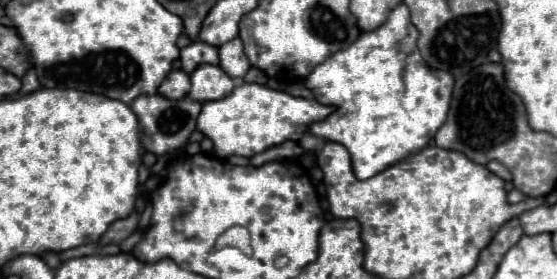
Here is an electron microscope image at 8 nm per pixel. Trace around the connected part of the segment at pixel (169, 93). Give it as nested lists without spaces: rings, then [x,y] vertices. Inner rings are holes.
[[[173,69],[159,85],[157,93],[167,99],[183,99],[189,93],[189,75],[183,69]]]

